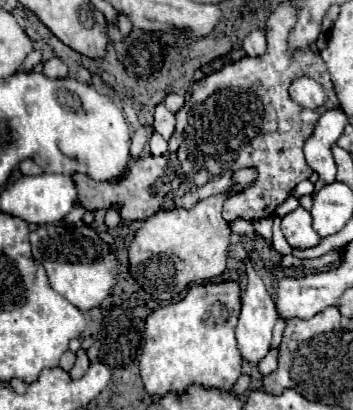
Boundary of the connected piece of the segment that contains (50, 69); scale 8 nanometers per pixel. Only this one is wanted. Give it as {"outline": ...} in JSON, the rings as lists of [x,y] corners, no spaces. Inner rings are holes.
{"outline":[[[50,58],[48,62],[44,62],[42,74],[48,76],[48,78],[66,78],[68,76],[68,68],[62,64],[62,60]]]}

